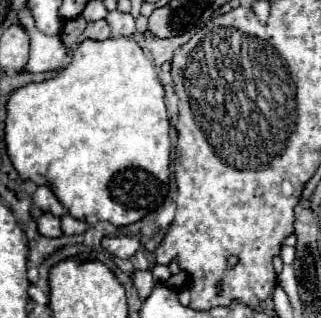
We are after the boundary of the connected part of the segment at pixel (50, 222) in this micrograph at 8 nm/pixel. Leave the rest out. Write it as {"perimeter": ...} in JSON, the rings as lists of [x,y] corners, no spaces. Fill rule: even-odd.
{"perimeter":[[[44,212],[44,214],[36,220],[36,224],[38,224],[38,232],[40,232],[42,236],[56,238],[56,236],[62,234],[62,230],[60,230],[60,218],[56,218],[56,216],[48,214],[48,212]]]}

